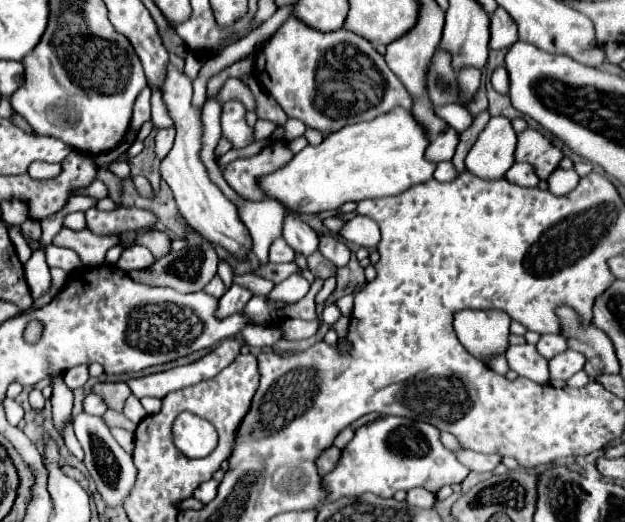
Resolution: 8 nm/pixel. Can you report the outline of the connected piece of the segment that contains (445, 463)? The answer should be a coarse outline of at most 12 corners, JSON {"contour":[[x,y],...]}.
{"contour":[[379,416],[323,478],[325,502],[417,488],[471,470],[427,422]]}

